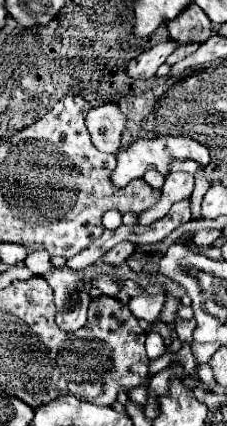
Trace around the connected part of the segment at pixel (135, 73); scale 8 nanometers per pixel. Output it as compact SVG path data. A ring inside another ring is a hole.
M167 41L167 43L159 43L147 51L143 51L137 59L129 61L127 65L127 75L131 79L151 79L155 75L155 71L159 69L161 63L165 63L165 59L175 51L175 43Z

